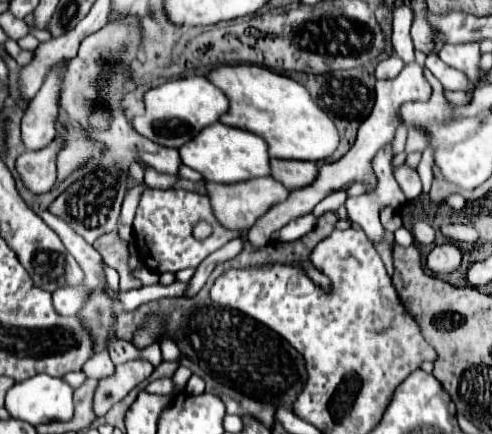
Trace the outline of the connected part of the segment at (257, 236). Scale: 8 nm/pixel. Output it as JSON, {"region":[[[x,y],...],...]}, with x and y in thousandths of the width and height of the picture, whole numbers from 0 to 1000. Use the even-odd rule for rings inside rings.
{"region":[[[846,143],[837,147],[825,147],[821,161],[797,180],[797,184],[768,184],[764,189],[764,240],[756,249],[756,263],[740,276],[740,286],[728,295],[728,318],[720,327],[720,336],[707,346],[703,359],[695,359],[691,369],[683,373],[671,373],[663,382],[650,387],[646,396],[646,410],[638,415],[638,424],[622,429],[622,433],[610,433],[610,438],[598,438],[589,447],[589,456],[577,465],[577,470],[565,470],[561,479],[553,479],[545,493],[537,493],[504,535],[504,553],[516,571],[528,571],[528,567],[541,567],[551,555],[551,541],[561,530],[577,525],[585,512],[610,502],[610,498],[622,498],[634,488],[634,479],[654,465],[667,447],[675,442],[687,442],[687,438],[703,438],[707,429],[724,424],[724,419],[740,419],[744,424],[744,442],[756,442],[768,424],[764,415],[764,396],[756,387],[756,364],[764,359],[764,350],[772,341],[780,341],[785,332],[793,332],[801,323],[801,309],[805,309],[805,295],[813,286],[813,244],[829,230],[866,230],[874,226],[878,217],[878,198],[870,194],[870,184],[862,180],[858,171],[858,152]]]}

